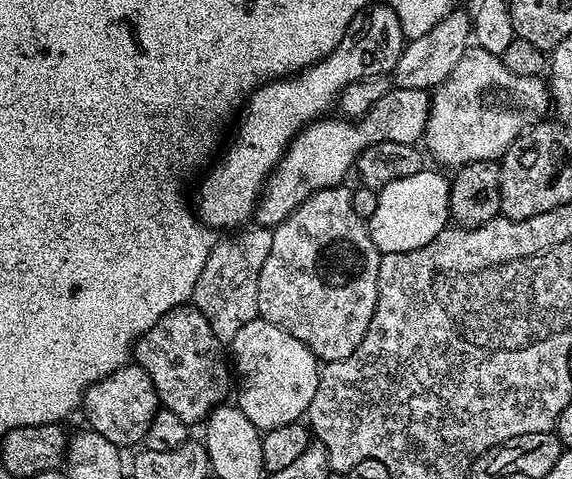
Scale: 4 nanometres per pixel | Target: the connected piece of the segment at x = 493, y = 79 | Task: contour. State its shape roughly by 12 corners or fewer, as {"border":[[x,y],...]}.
{"border":[[473,45],[432,92],[424,150],[497,161],[551,111],[544,78]]}

